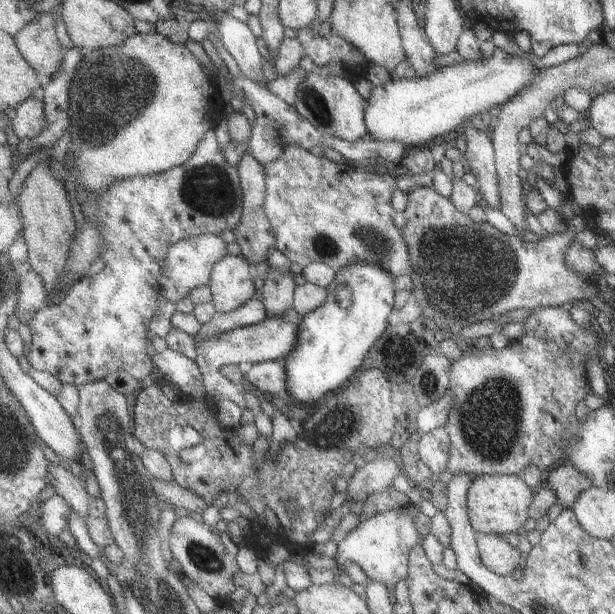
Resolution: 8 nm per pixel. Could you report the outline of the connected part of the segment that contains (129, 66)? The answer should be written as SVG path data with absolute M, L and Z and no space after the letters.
M158 30L155 33L136 33L131 36L131 39L118 46L93 49L87 51L86 54L88 56L85 56L86 60L80 66L72 85L70 107L72 142L70 143L70 148L75 152L77 167L85 180L85 185L91 192L91 197L95 201L99 201L101 194L107 191L107 188L114 183L118 183L119 180L131 179L135 176L155 175L187 163L192 158L192 155L199 150L199 146L207 138L207 134L210 131L214 131L223 117L226 116L224 102L222 102L222 92L212 88L212 80L210 80L210 75L206 74L202 62L188 50L188 46L170 40L167 36L160 34Z

